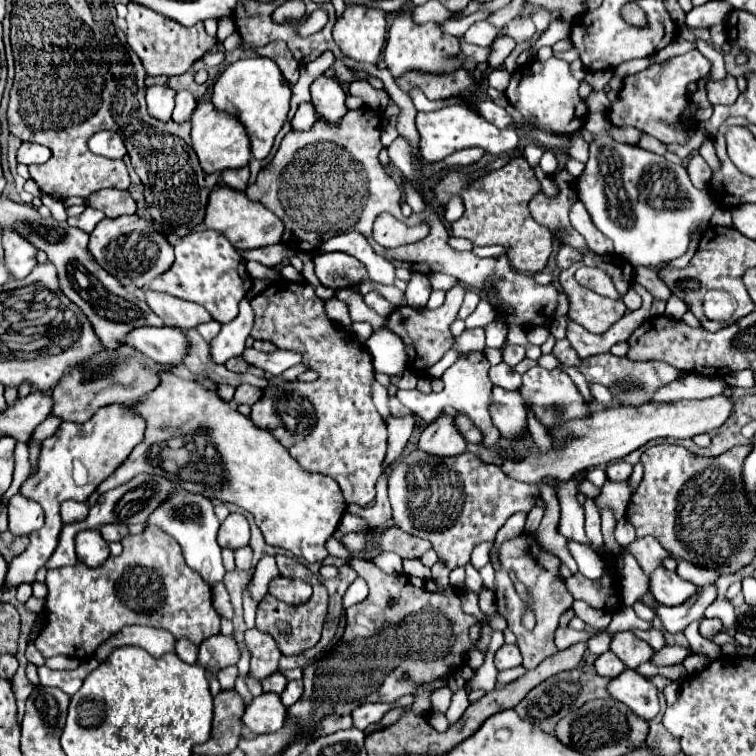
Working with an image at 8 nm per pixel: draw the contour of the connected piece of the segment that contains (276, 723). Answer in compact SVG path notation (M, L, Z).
M264 692L252 700L252 704L246 708L246 714L242 716L242 720L254 734L276 732L284 726L286 706L280 702L278 694Z

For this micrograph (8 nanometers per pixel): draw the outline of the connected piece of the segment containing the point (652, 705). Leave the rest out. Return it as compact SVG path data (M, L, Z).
M626 668L620 676L612 678L608 692L614 700L626 704L636 716L644 720L652 720L660 710L656 686L636 670Z

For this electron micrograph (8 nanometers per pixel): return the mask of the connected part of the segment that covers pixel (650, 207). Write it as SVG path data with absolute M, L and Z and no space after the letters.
M604 112L588 113L583 128L594 135L590 142L590 158L586 170L578 178L578 200L588 208L596 228L614 242L614 252L626 258L632 266L658 268L684 256L692 244L694 236L702 234L702 226L710 224L712 214L718 210L716 200L710 196L708 188L696 188L684 166L668 162L664 156L642 150L640 146L620 144L609 131L613 127Z

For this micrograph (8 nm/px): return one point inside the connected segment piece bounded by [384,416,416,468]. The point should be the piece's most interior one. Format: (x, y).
(399, 429)

